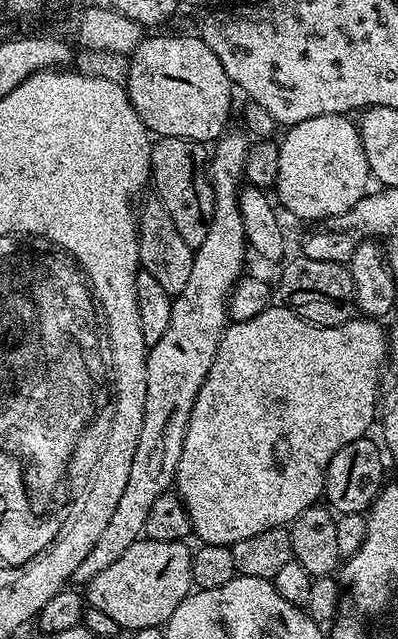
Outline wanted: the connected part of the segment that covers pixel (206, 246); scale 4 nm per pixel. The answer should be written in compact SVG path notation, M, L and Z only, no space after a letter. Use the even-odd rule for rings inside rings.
M225 133L215 140L214 150L210 155L214 217L208 236L200 247L195 248L190 277L186 280L182 293L173 298L170 325L166 327L162 341L148 348L146 413L142 417L142 437L138 437L138 449L134 449L134 465L130 465L126 490L122 492L122 498L114 508L106 529L98 536L98 542L83 559L82 565L74 569L71 578L73 584L87 585L91 579L98 577L98 573L102 573L102 569L118 561L118 557L122 557L122 553L126 553L126 549L130 549L130 545L134 545L144 535L146 516L154 506L154 501L169 494L173 486L198 389L202 389L210 365L214 365L220 338L230 322L228 295L246 271L246 240L240 212L240 188L249 146L249 136L244 133Z

